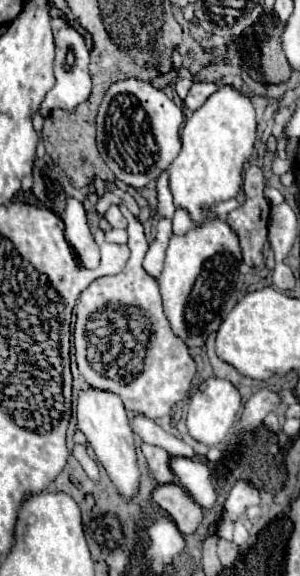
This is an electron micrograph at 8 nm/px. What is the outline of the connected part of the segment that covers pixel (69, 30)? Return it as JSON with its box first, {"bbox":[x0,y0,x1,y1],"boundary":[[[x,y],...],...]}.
{"bbox":[41,18,91,116],"boundary":[[[51,18],[53,36],[55,36],[55,86],[47,92],[45,100],[41,102],[41,114],[47,116],[53,108],[73,110],[77,104],[85,102],[91,94],[91,78],[89,78],[89,50],[85,46],[85,38],[63,18]]]}

